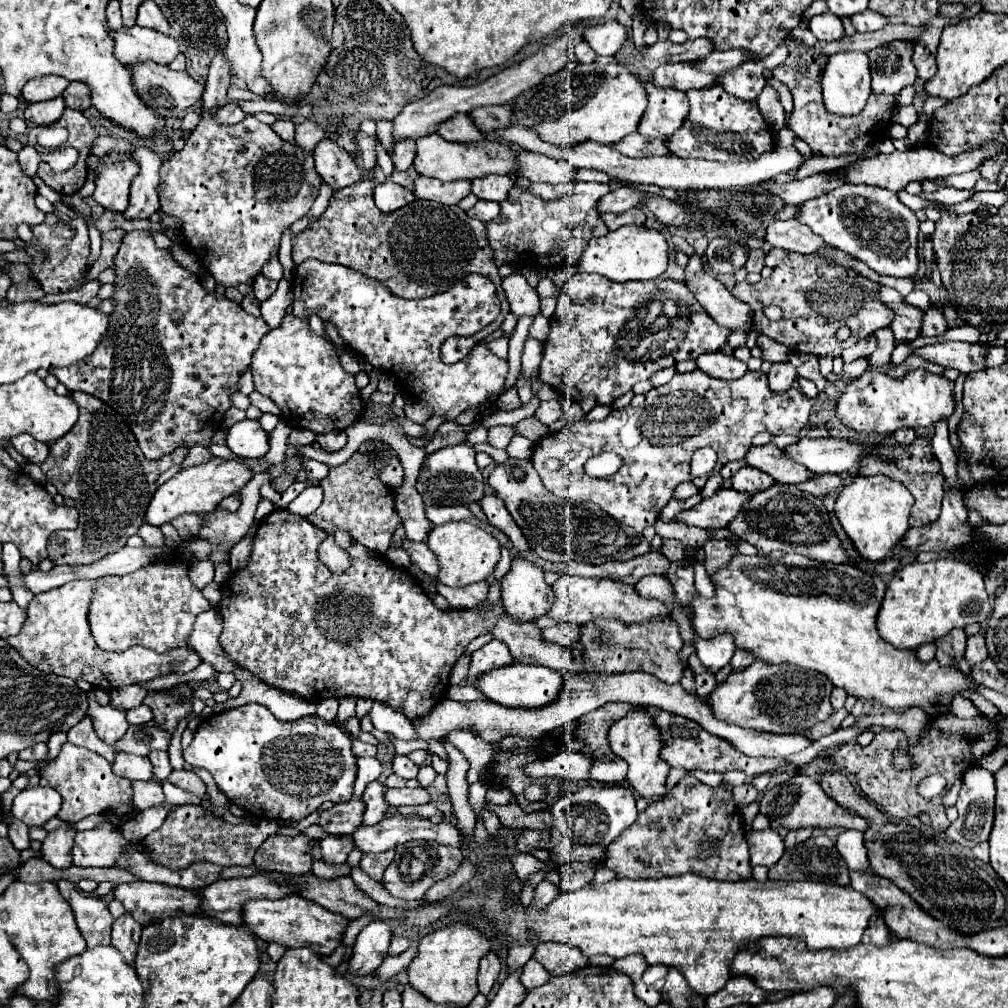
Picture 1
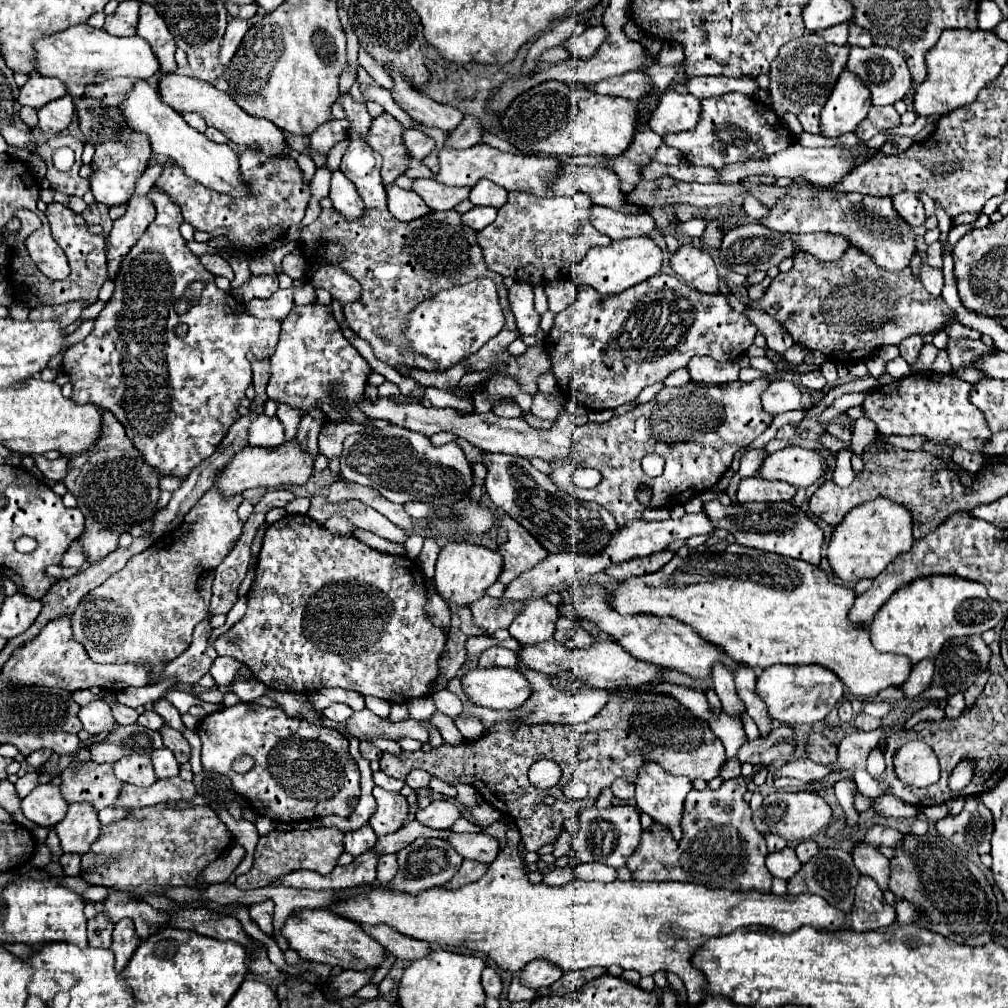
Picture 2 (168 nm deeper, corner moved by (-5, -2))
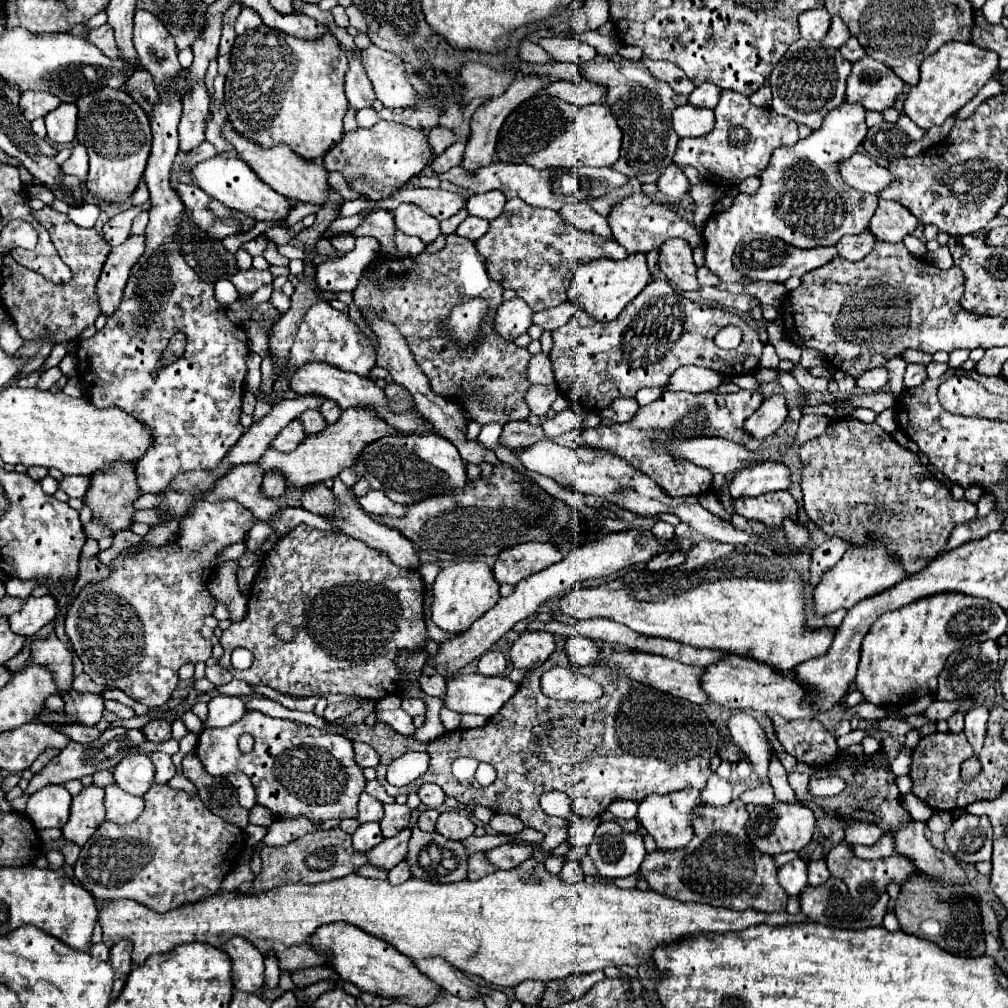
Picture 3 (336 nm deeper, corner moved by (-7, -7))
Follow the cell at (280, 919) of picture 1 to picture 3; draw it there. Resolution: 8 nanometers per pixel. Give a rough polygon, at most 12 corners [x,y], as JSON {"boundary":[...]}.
{"boundary":[[353,925],[311,937],[343,981],[413,1007],[439,985],[407,955]]}

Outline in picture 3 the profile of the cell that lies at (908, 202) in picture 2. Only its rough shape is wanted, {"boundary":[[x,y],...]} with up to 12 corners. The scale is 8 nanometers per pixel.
{"boundary":[[879,199],[869,231],[889,243],[917,227],[911,211]]}

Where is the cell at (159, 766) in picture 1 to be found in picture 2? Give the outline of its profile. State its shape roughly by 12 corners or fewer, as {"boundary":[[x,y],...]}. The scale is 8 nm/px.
{"boundary":[[169,748],[155,750],[157,778],[179,774],[179,764]]}

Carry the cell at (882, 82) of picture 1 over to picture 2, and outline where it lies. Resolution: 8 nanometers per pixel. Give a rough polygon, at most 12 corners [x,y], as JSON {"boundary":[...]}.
{"boundary":[[849,46],[847,68],[873,106],[903,100],[913,84],[895,48]]}

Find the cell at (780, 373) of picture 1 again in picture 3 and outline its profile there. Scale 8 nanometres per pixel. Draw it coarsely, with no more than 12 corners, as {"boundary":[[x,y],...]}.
{"boundary":[[773,395],[743,423],[751,439],[773,435],[787,417],[783,395]]}

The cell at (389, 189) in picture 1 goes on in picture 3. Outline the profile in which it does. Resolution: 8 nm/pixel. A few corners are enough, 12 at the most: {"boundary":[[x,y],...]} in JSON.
{"boundary":[[403,203],[393,211],[399,231],[431,245],[439,221]]}

